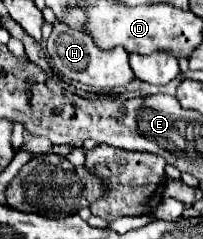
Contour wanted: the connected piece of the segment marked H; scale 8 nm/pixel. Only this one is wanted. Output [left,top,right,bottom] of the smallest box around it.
[47,22,135,90]

